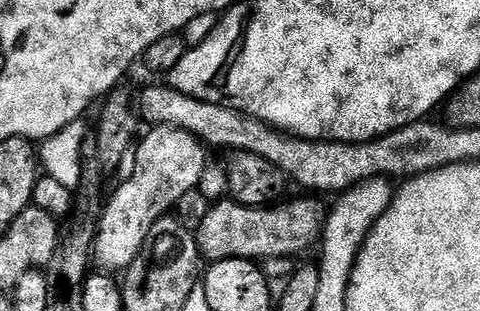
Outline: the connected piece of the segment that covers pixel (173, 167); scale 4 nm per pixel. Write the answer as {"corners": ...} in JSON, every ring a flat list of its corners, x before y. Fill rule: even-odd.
{"corners":[[153,126,150,131,150,134,147,135,142,142,140,139,140,141,136,143,135,149,132,151,131,162,133,158,133,171,130,172,129,179,127,179,126,182,123,183,113,195,109,194,107,201,104,203,104,210,101,213,101,220,97,225,96,241,93,243,92,253,95,255,96,265,98,262,98,264,101,265,98,267,105,272,117,272,113,270,118,270,118,272,126,271,135,258,139,256,140,249,143,248,144,241,147,240,148,233,151,232,152,226,162,218,166,217,166,215,168,215,170,211,176,207,177,202,179,200,183,200,183,196,194,193,194,191,196,191,199,187,197,185,200,184,201,177,205,174,205,153,207,152,203,147,201,139,195,137,195,135,191,132,180,130,174,126]]}

